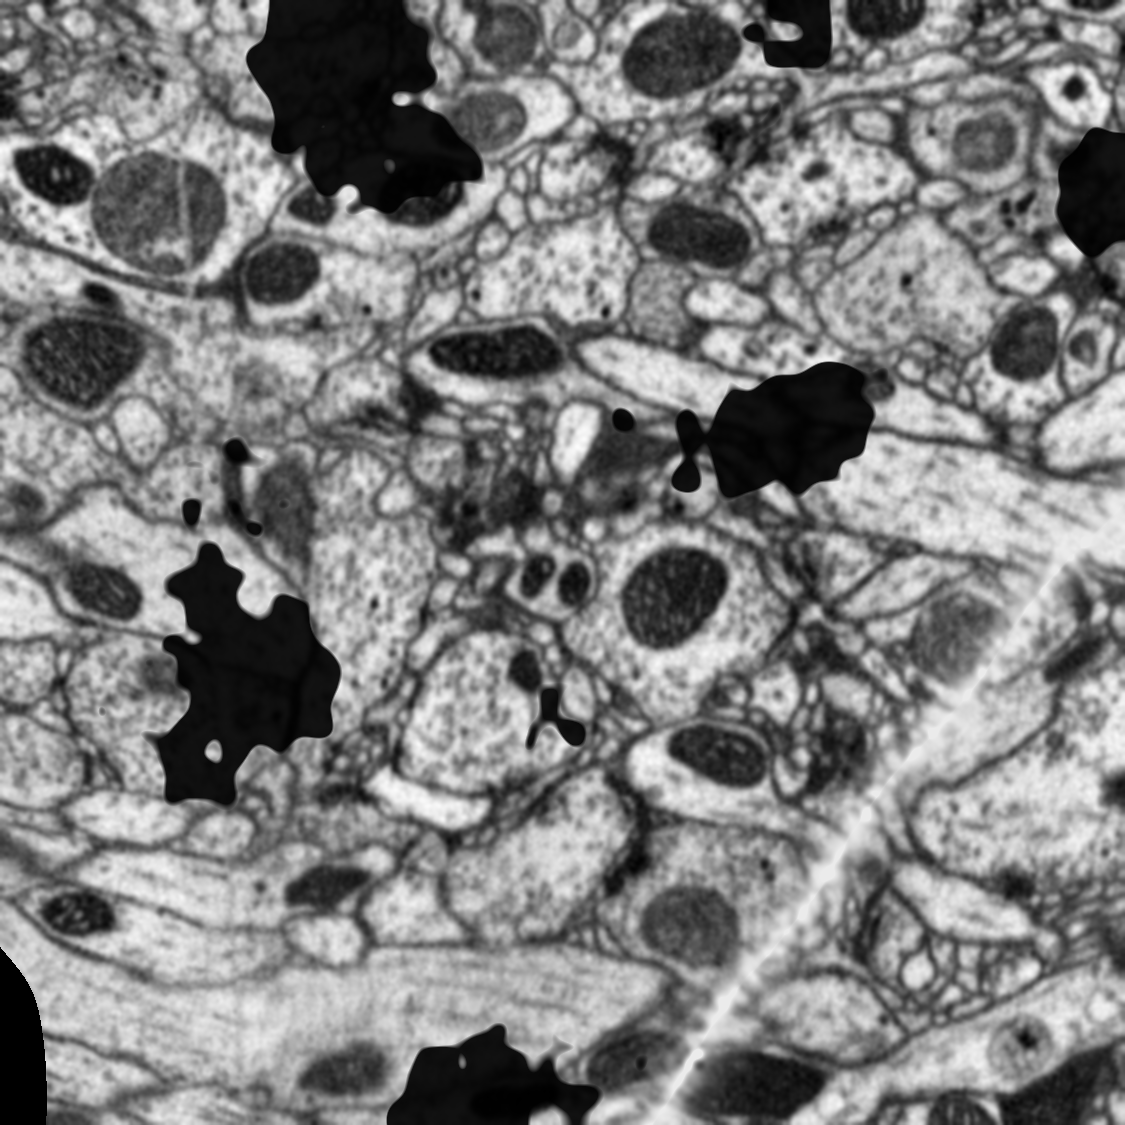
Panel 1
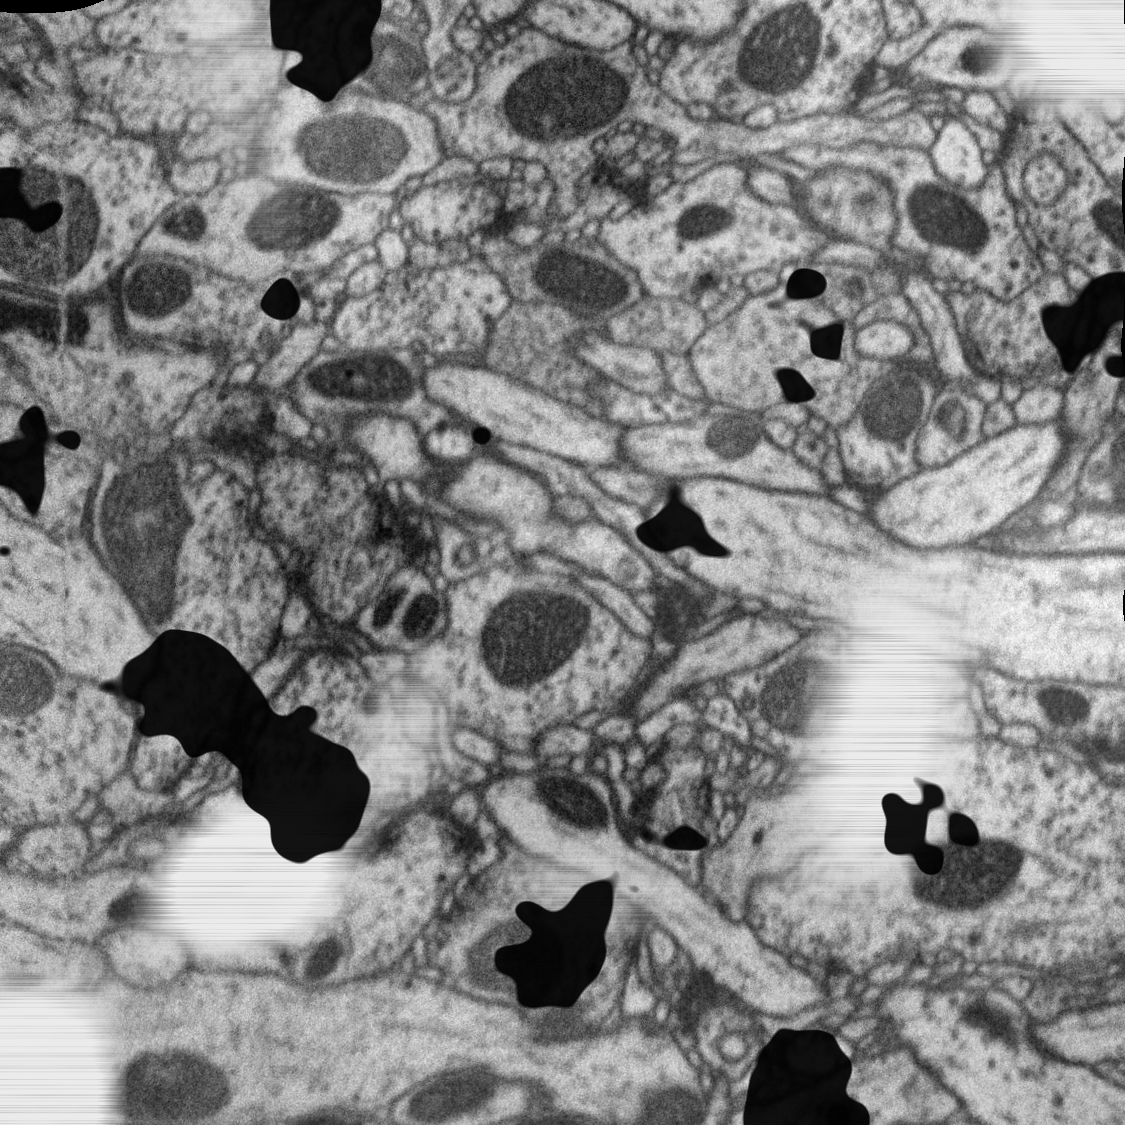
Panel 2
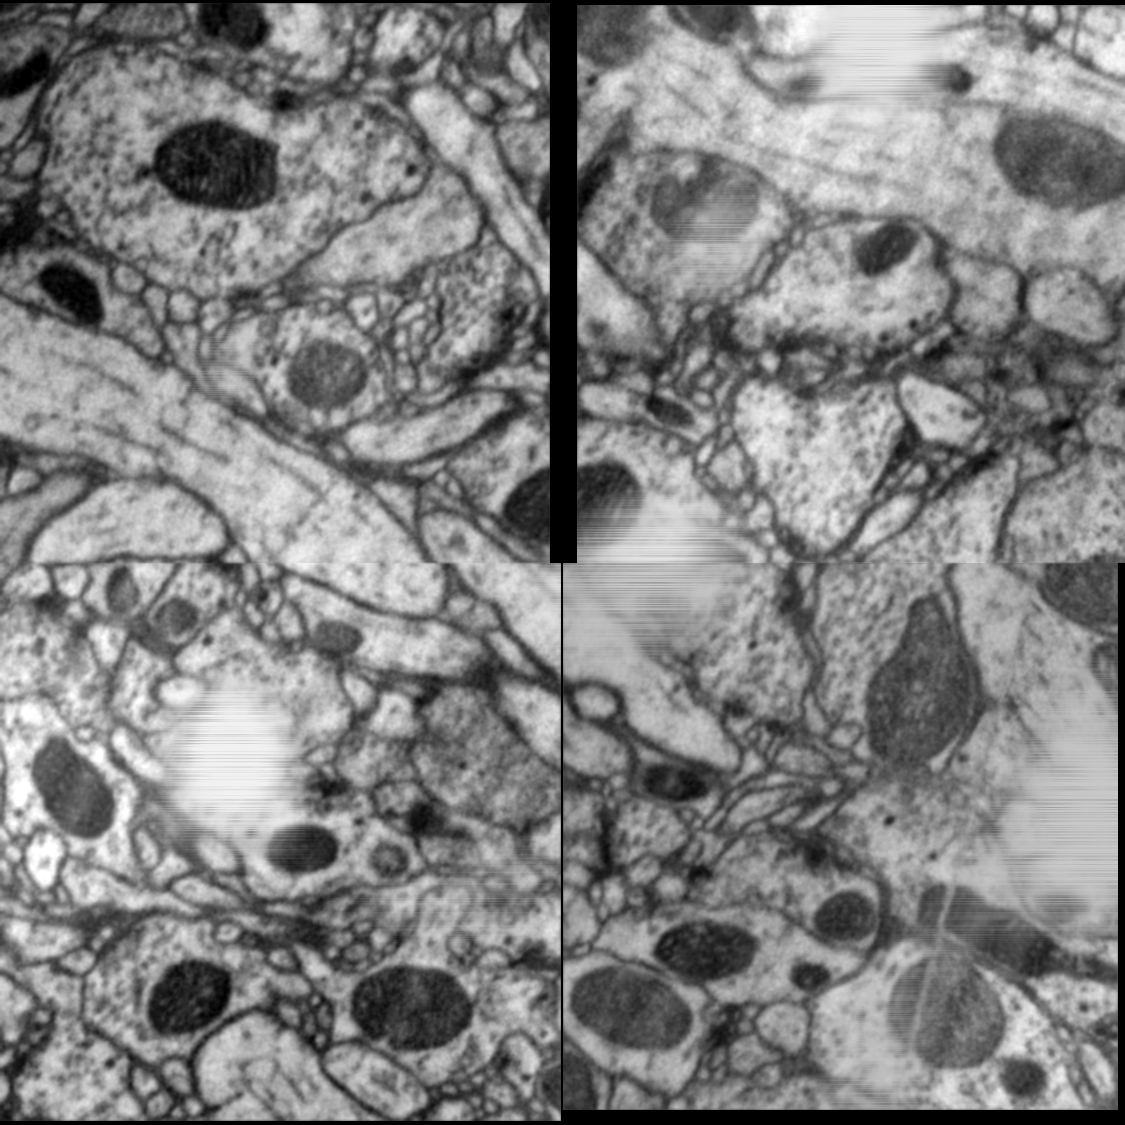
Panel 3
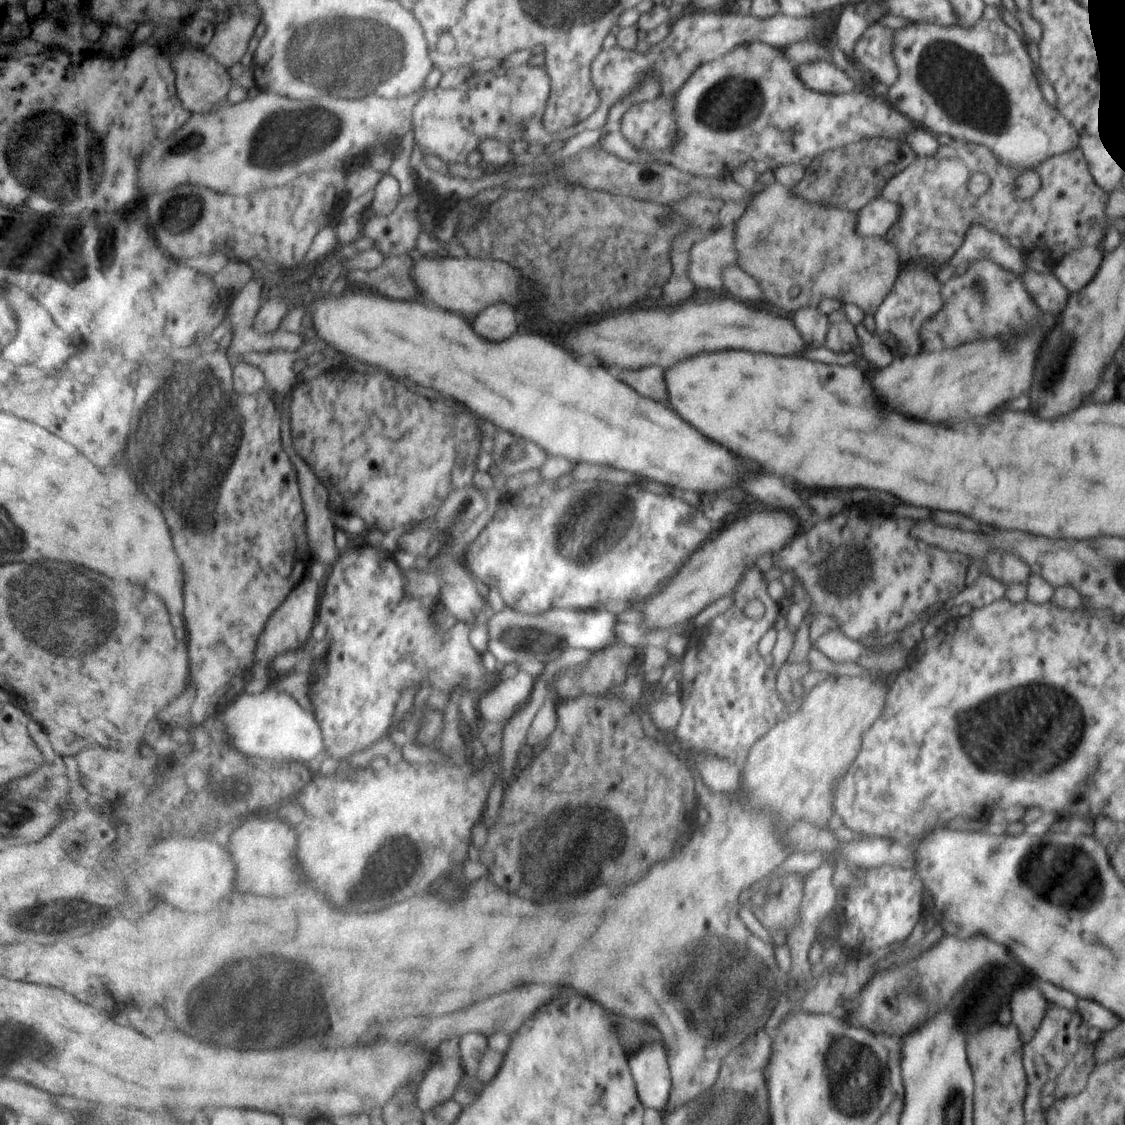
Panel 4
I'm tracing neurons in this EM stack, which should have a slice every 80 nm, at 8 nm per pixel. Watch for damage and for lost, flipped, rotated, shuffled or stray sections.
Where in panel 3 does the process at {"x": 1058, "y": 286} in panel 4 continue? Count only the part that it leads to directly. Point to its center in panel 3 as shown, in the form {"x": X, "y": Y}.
{"x": 69, "y": 577}

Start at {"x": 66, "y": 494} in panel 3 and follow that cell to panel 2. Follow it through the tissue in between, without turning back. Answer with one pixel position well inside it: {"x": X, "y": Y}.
{"x": 1091, "y": 398}

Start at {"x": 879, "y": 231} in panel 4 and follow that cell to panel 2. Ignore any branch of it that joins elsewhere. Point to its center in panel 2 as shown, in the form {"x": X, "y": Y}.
{"x": 881, "y": 340}

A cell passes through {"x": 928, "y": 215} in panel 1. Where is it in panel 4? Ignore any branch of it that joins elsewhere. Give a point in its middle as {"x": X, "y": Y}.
{"x": 801, "y": 252}

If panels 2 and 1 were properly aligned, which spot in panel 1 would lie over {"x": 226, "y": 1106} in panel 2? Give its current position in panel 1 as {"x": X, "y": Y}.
{"x": 400, "y": 1083}

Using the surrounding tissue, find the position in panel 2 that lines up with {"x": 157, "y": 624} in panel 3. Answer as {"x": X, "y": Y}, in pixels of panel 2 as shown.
{"x": 908, "y": 403}

